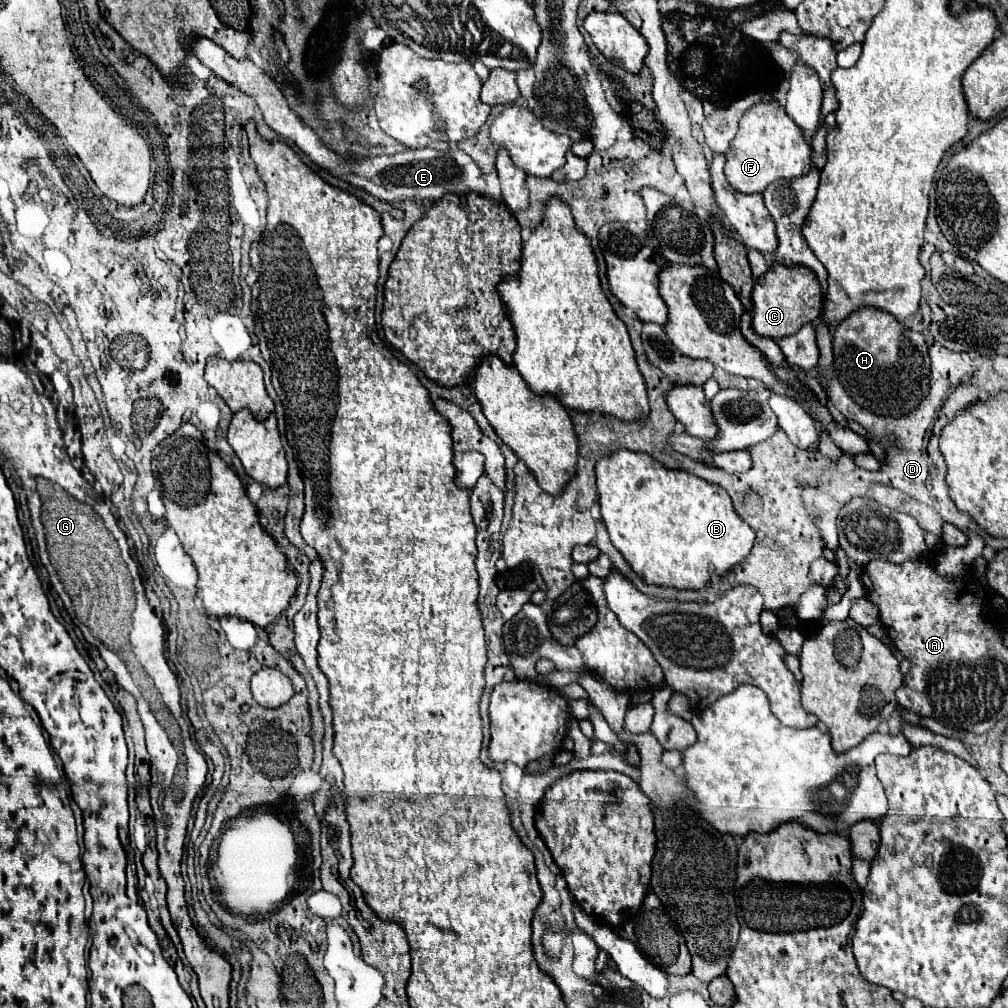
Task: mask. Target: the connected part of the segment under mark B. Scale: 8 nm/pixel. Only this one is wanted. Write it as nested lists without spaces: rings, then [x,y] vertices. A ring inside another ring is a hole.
[[[631,451],[601,459],[595,473],[611,543],[647,585],[699,591],[713,575],[727,575],[749,557],[755,533],[737,515],[725,489],[683,471],[669,471],[649,455]]]

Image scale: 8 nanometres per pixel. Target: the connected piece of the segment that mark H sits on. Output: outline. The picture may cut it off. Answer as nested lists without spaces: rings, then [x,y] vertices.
[[[865,307],[851,313],[837,325],[833,349],[837,379],[857,405],[875,415],[903,416],[915,409],[929,391],[929,351],[925,337],[903,327],[885,311]]]

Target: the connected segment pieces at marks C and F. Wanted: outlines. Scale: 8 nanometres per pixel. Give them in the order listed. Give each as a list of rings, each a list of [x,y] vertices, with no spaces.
[[[771,265],[769,271],[761,279],[757,279],[751,299],[753,299],[753,319],[751,319],[753,331],[761,337],[777,341],[781,337],[797,333],[805,323],[811,323],[821,315],[823,291],[819,281],[809,269]]]
[[[777,101],[753,105],[739,121],[739,131],[725,153],[725,177],[735,191],[745,195],[763,193],[777,179],[795,179],[811,171],[811,147],[803,139],[801,129],[781,109]]]

